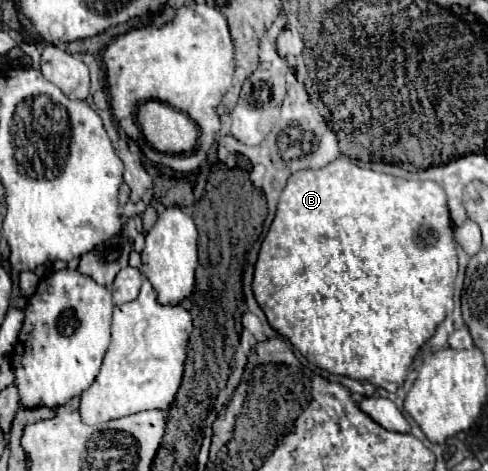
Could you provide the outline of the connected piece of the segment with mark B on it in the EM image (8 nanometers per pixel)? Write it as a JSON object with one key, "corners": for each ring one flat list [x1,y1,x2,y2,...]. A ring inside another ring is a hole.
{"corners":[[341,156,335,162,327,164,325,168,299,170,289,176,279,196,277,214,269,226,269,232,259,250,259,258,255,262,253,294,263,312,267,304,267,320,271,328,277,330,281,336,285,336,309,362,313,362,321,370,327,370,329,374,341,374,353,380,371,382,373,386,385,388,387,392,395,392,405,382,407,370,415,354,419,352,419,348,435,334,435,328,447,318,447,314,453,312,453,282,457,276,457,250,453,242,453,226,447,208,447,196,437,182,403,180,391,174,369,169,368,166,359,168,349,158]]}

